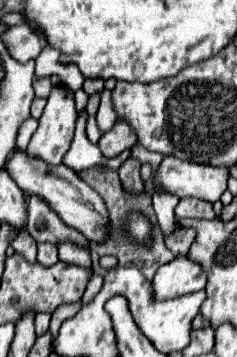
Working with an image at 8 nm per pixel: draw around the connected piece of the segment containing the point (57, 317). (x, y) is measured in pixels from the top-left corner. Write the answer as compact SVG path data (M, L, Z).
M82 302L62 304L62 306L52 314L52 322L50 322L50 332L52 332L52 336L56 336L56 332L58 332L58 328L60 328L60 324L62 324L66 318L74 316L74 314L80 310L80 306L82 306Z

